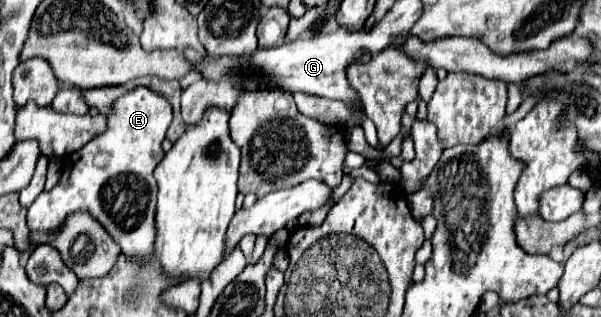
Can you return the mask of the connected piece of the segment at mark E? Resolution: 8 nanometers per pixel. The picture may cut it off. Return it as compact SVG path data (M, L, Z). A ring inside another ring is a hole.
M137 88L125 96L121 96L113 104L113 112L107 116L107 132L103 136L97 136L91 140L81 152L71 154L63 164L63 174L59 178L59 188L55 186L51 192L39 194L39 198L29 206L27 210L27 226L31 232L43 230L43 232L55 232L67 214L75 210L87 210L95 220L107 228L107 232L113 236L113 240L121 246L121 252L133 258L141 258L153 252L155 242L155 206L157 206L157 182L153 178L155 166L163 160L161 142L165 138L165 132L171 124L173 112L165 96L159 96L147 88Z

